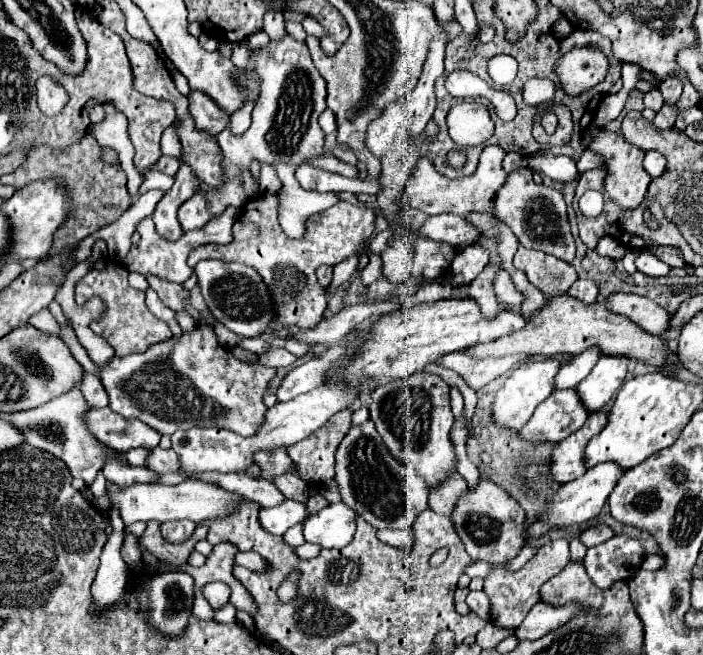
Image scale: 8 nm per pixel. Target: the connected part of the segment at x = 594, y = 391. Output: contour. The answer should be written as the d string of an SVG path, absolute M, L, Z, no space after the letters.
M599 358L591 374L577 386L587 412L599 412L619 392L627 374L627 358Z

